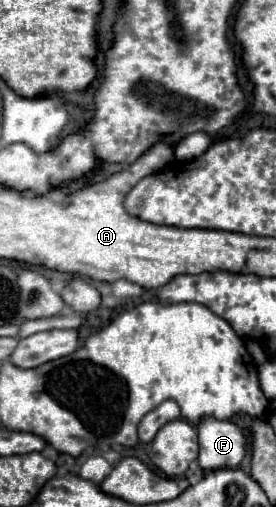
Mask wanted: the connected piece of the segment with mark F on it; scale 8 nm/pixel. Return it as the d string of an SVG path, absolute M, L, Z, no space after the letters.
M204 418L198 424L200 456L198 464L204 470L236 468L246 456L246 438L230 420Z

